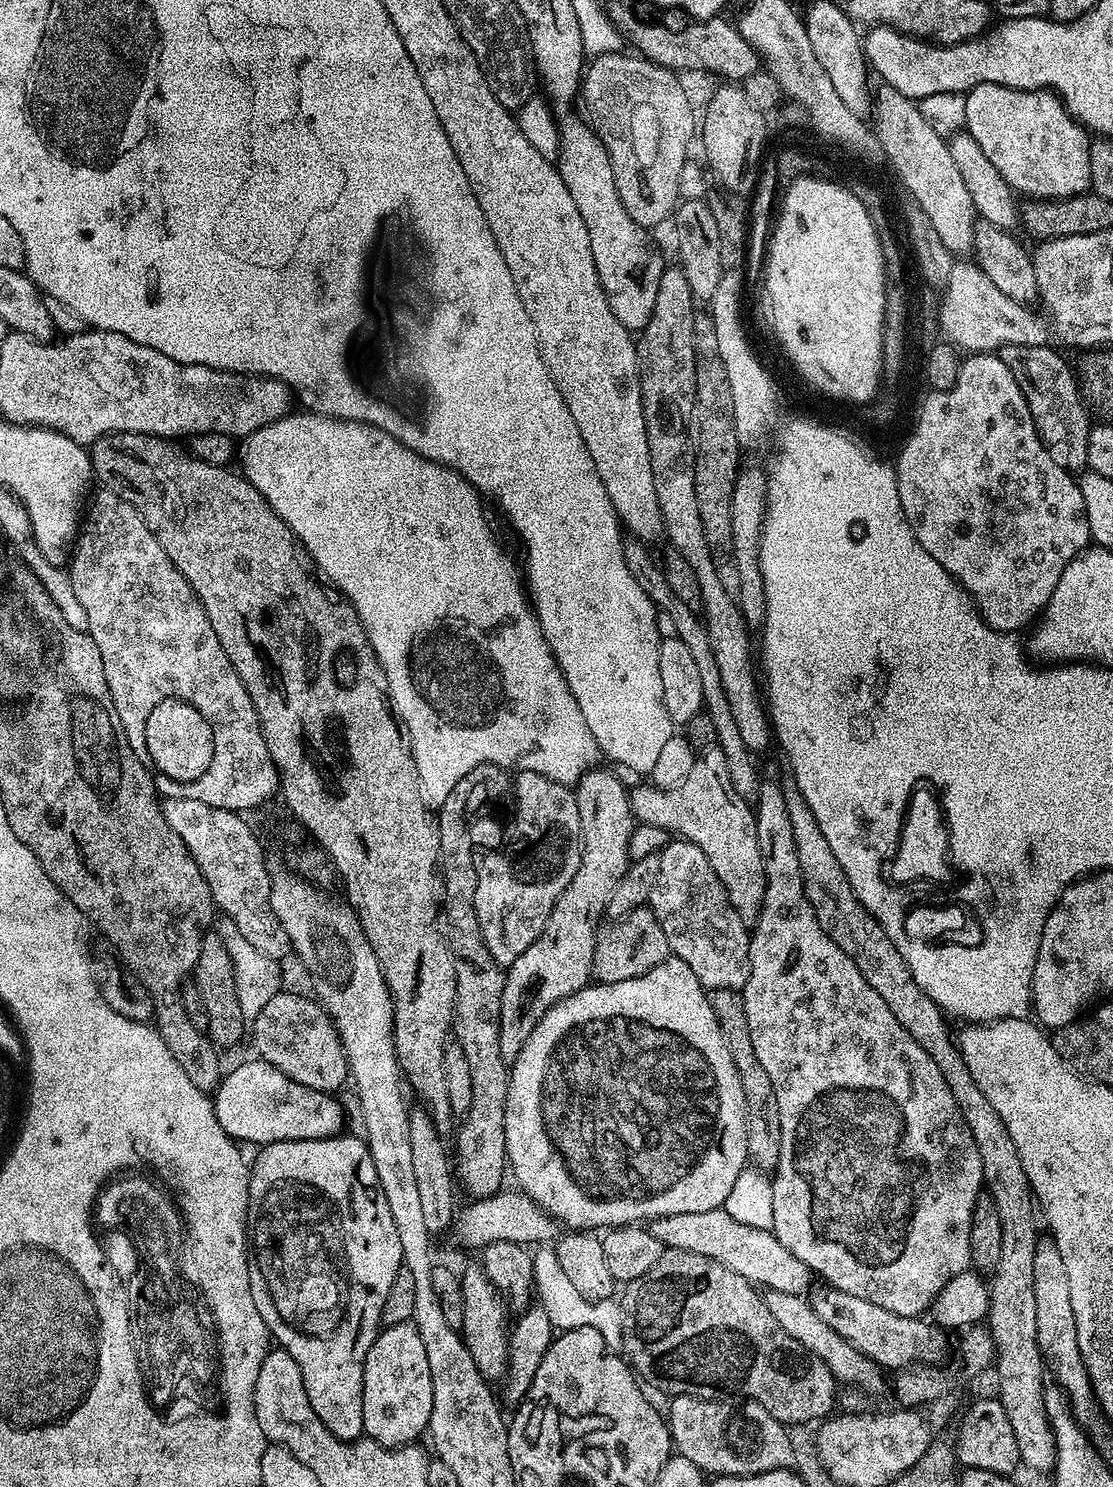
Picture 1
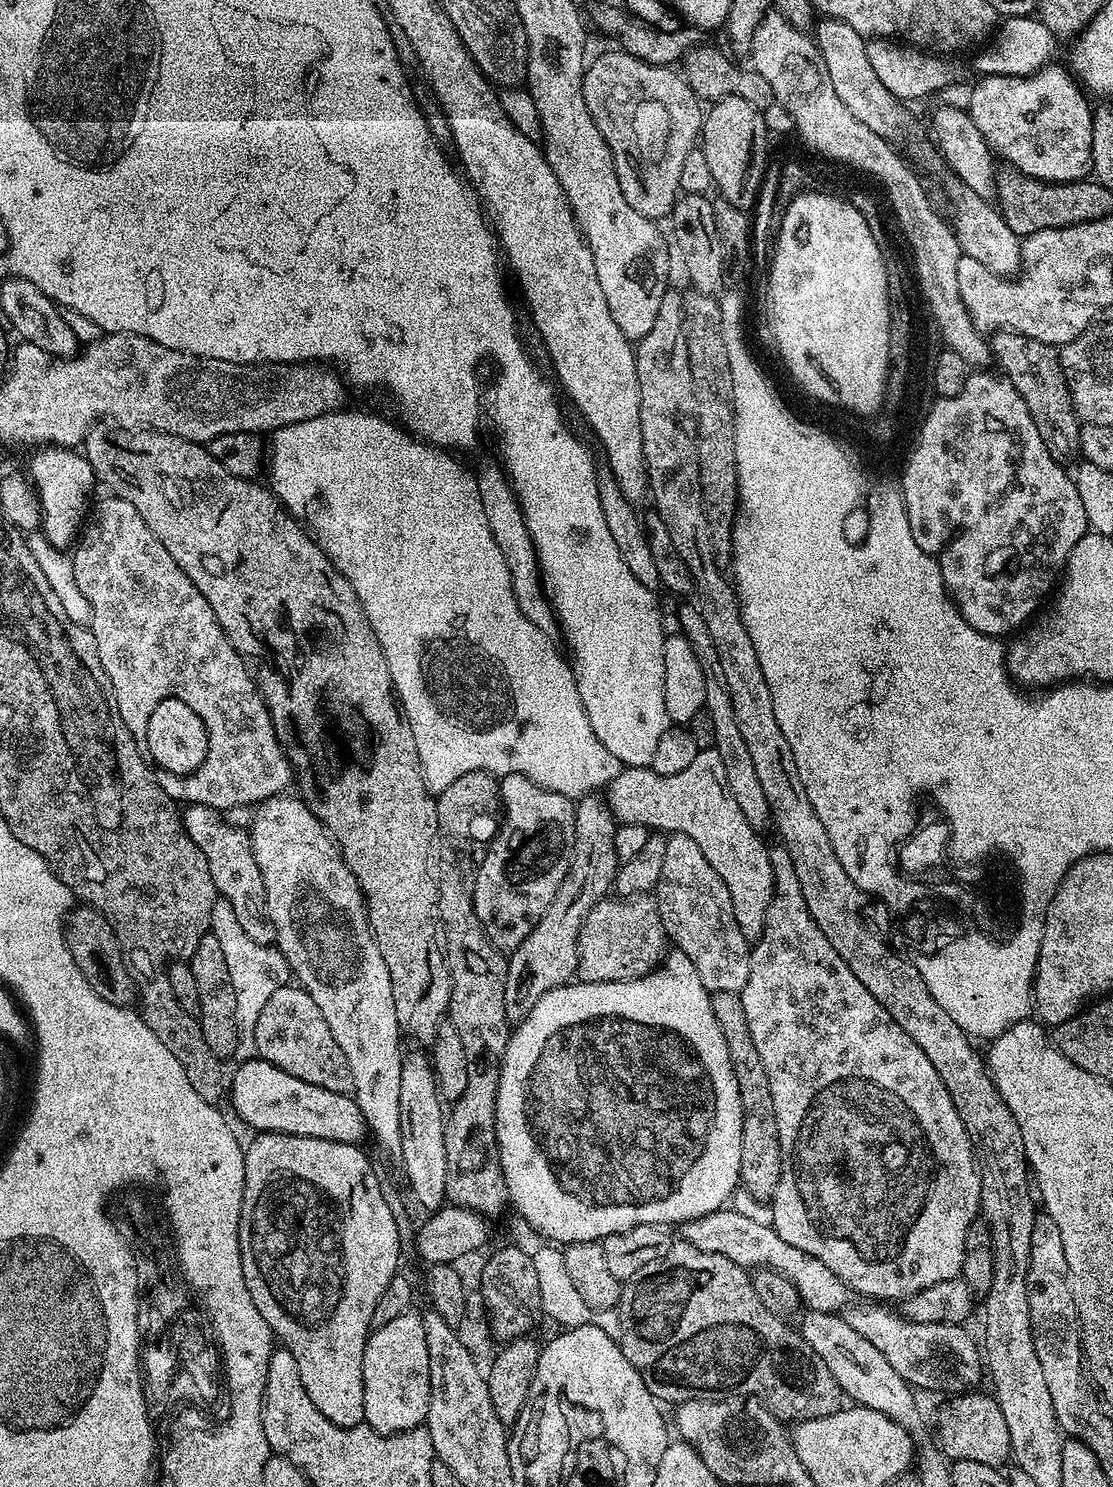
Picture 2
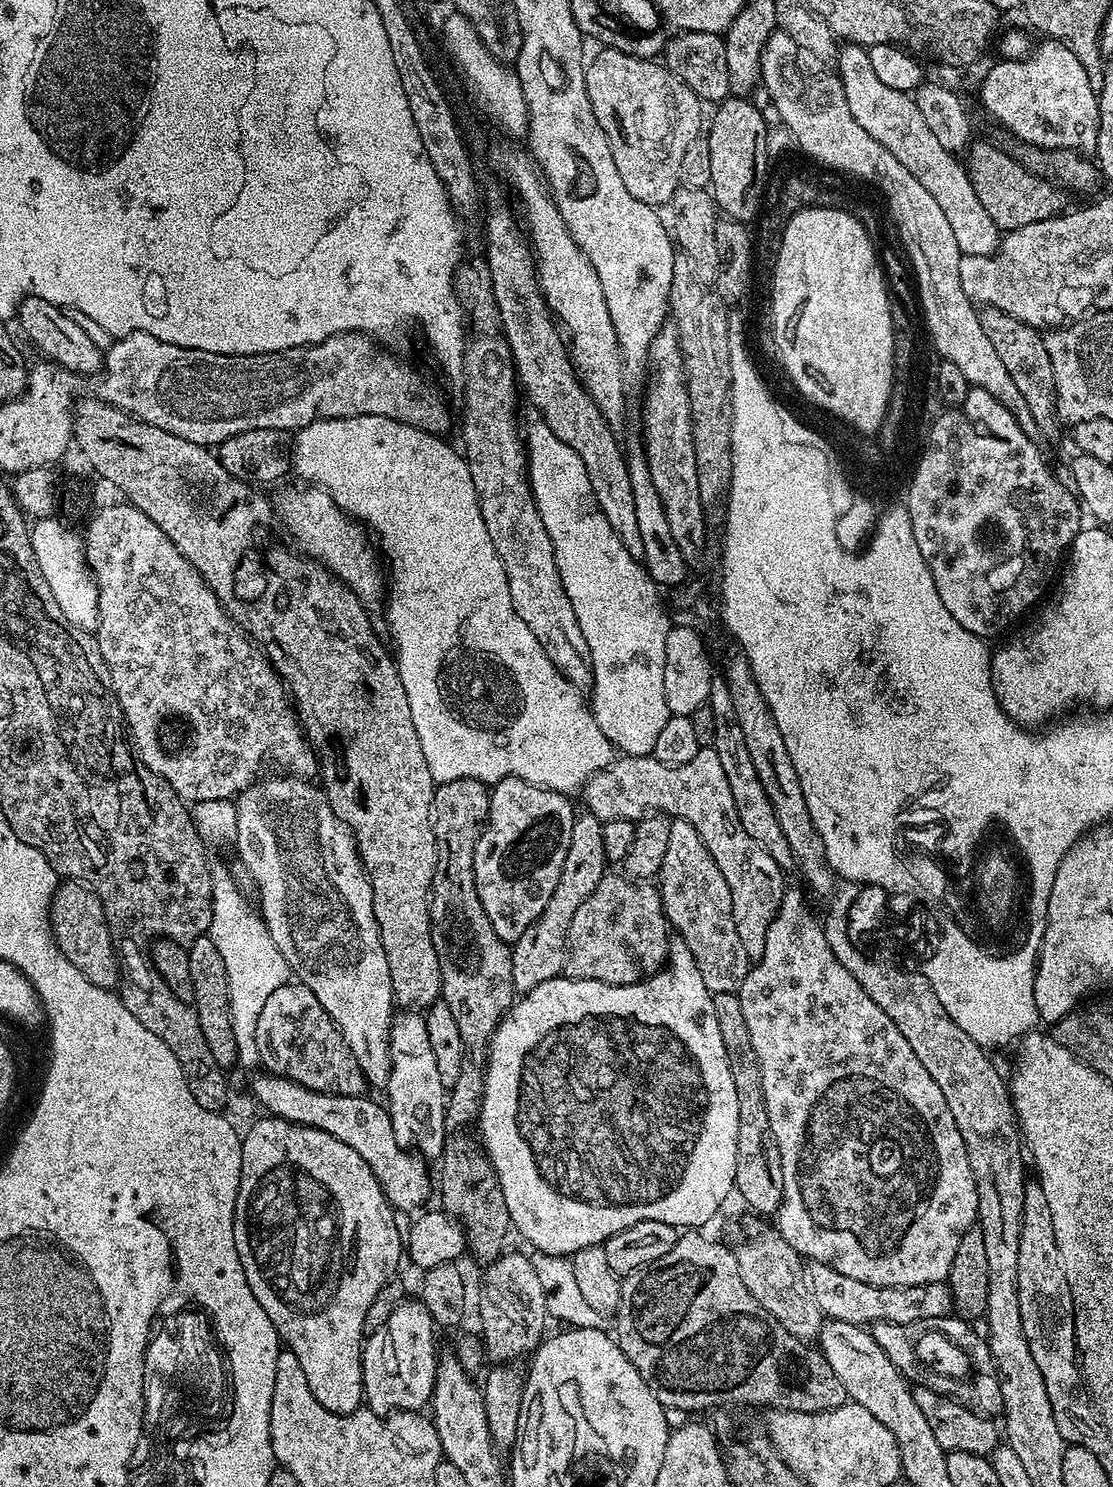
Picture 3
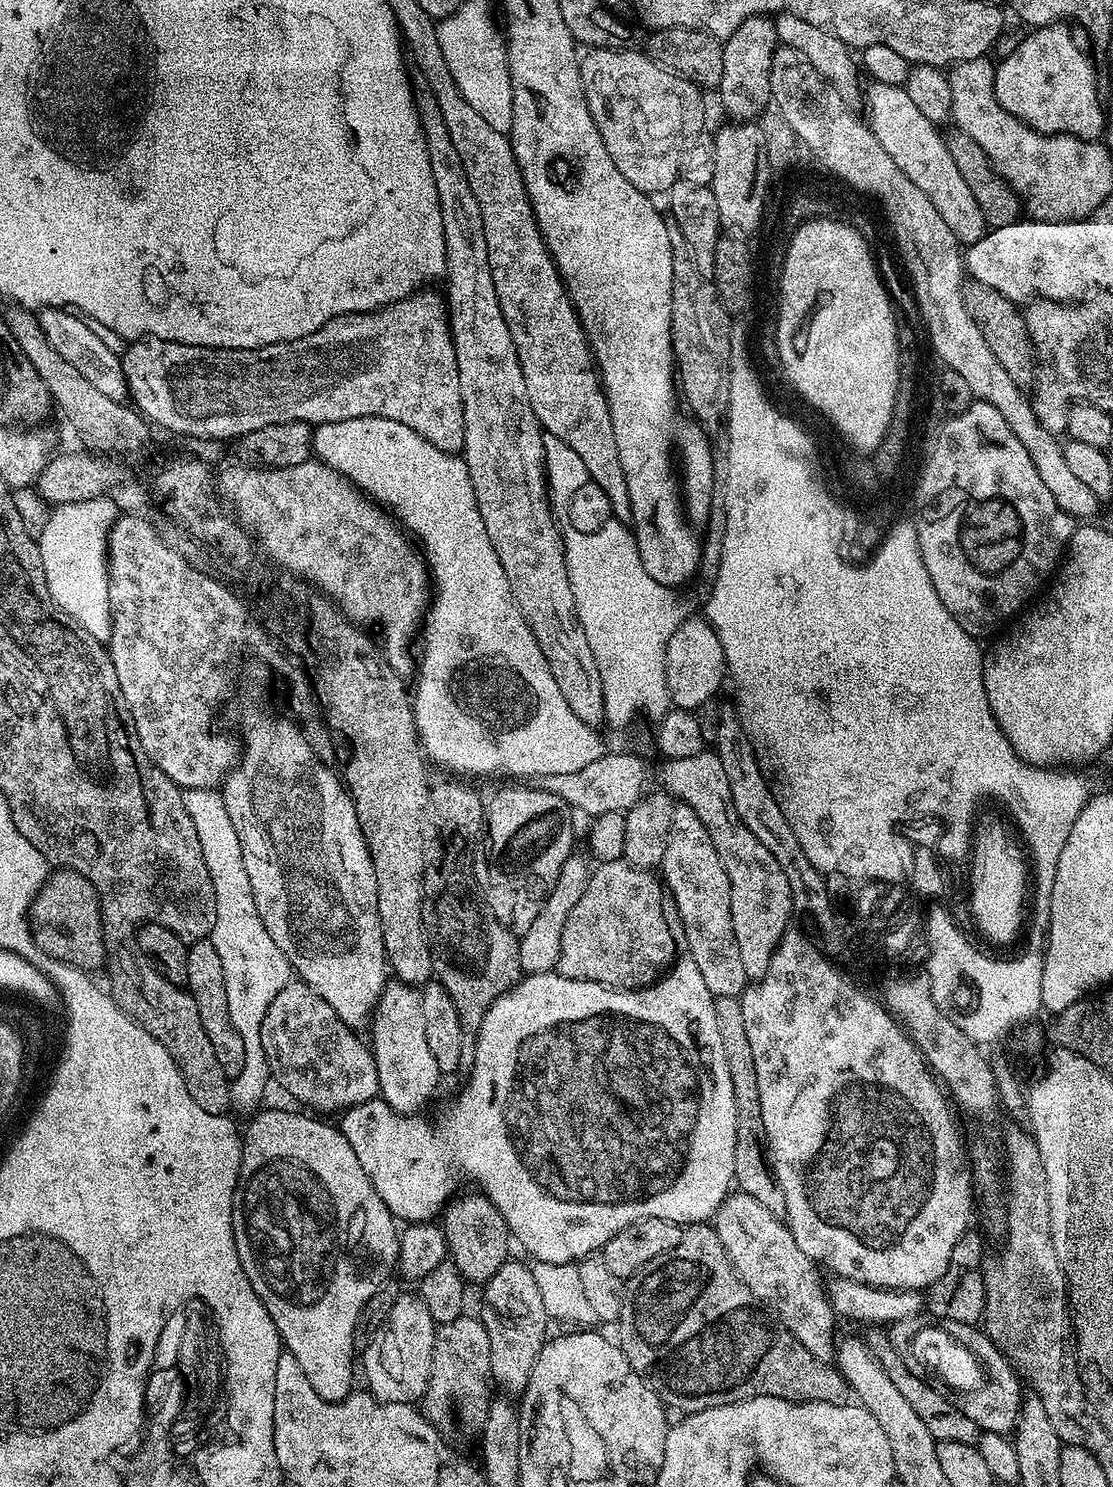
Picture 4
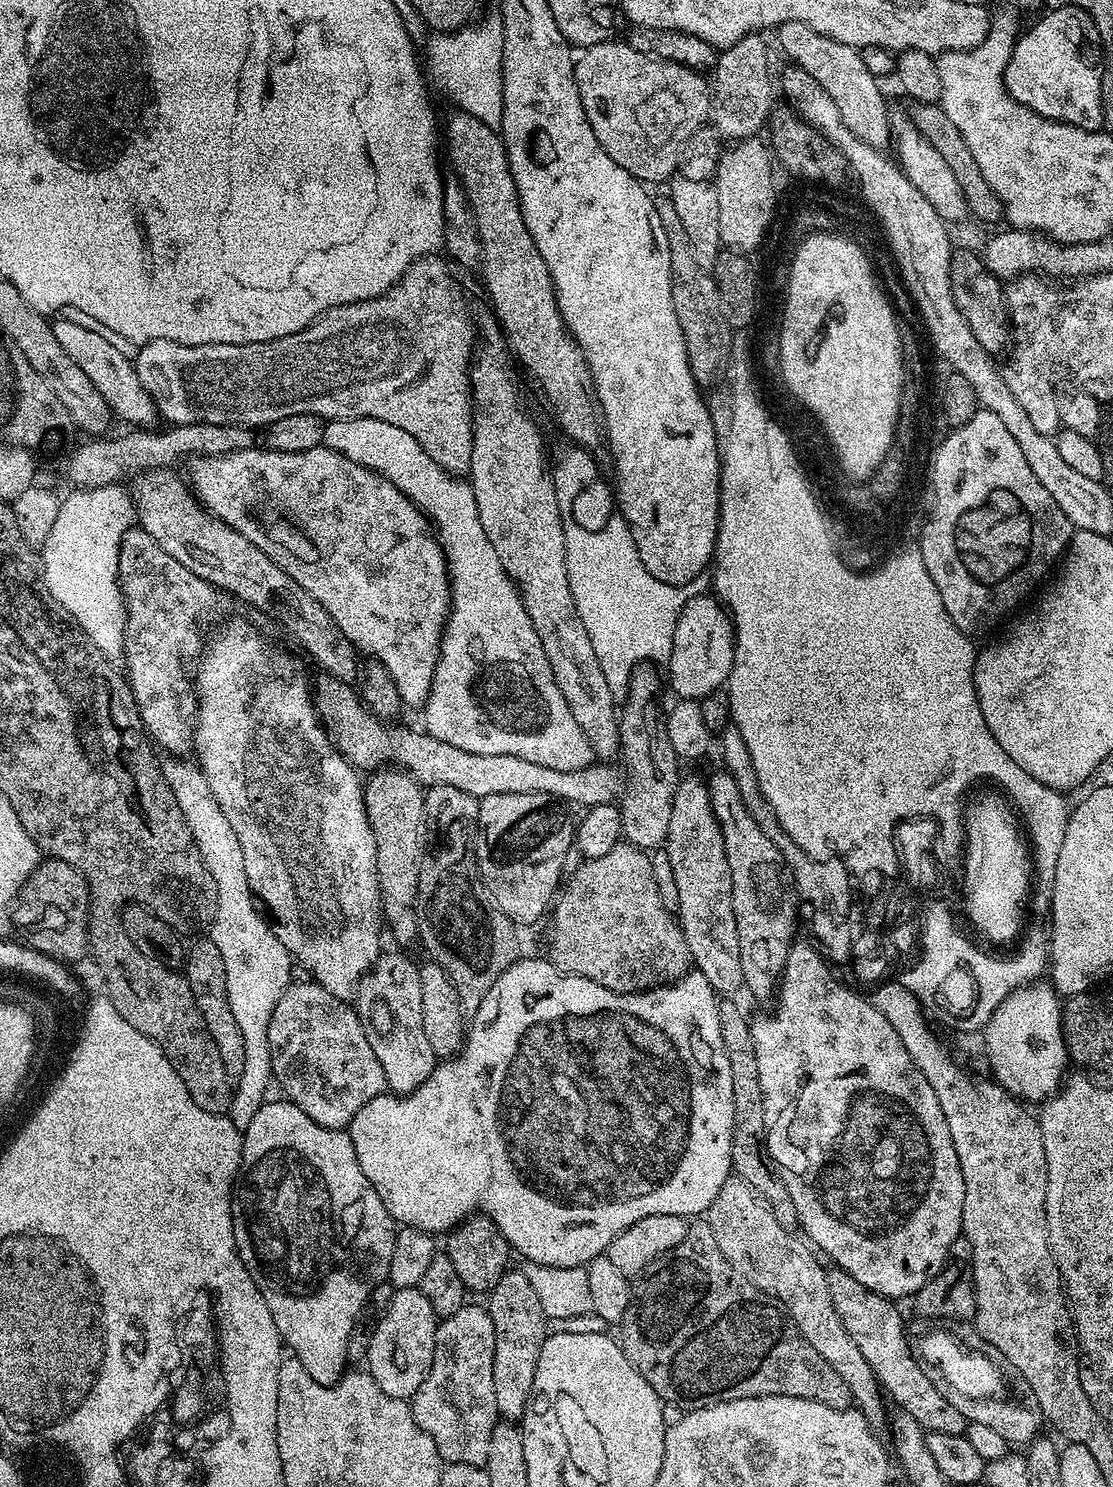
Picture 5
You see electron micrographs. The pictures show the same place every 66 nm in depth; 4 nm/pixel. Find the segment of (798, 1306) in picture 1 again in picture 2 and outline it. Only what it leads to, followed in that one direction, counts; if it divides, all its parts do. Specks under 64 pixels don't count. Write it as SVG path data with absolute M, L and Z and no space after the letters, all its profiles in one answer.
M805 1311L803 1315L800 1324L798 1323L800 1337L812 1347L818 1358L822 1358L822 1362L826 1362L841 1393L845 1397L853 1396L856 1399L853 1401L859 1407L878 1410L886 1414L886 1418L898 1422L908 1432L919 1433L920 1408L916 1405L917 1393L911 1384L904 1381L902 1374L898 1374L898 1370L894 1370L894 1366L886 1362L885 1356L870 1342L866 1342L866 1338L862 1338L858 1330L851 1329L843 1315L810 1311Z

